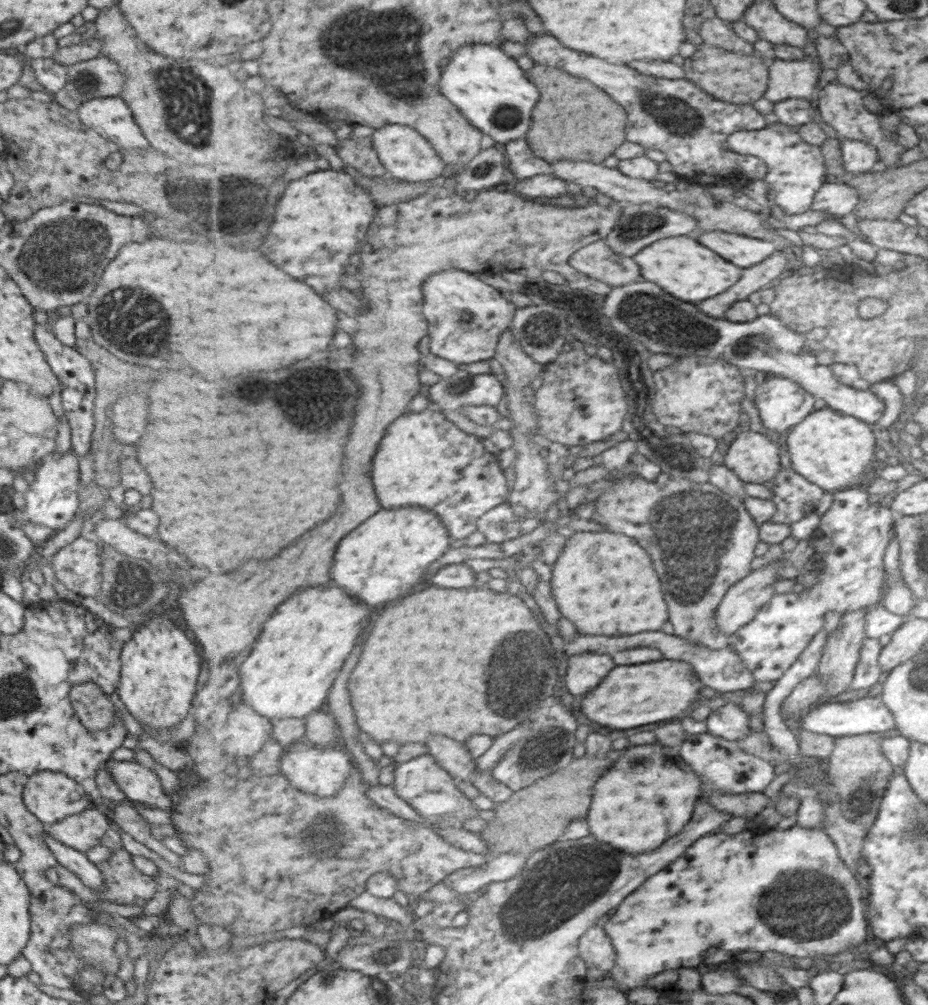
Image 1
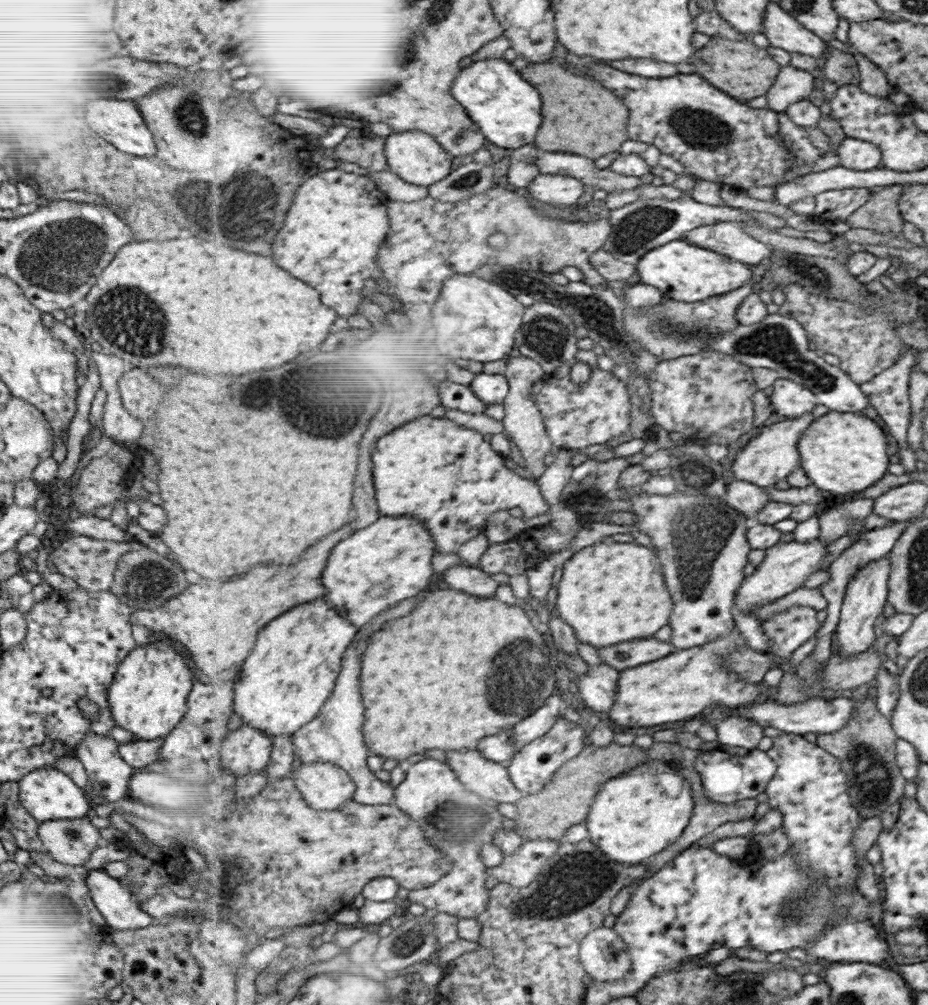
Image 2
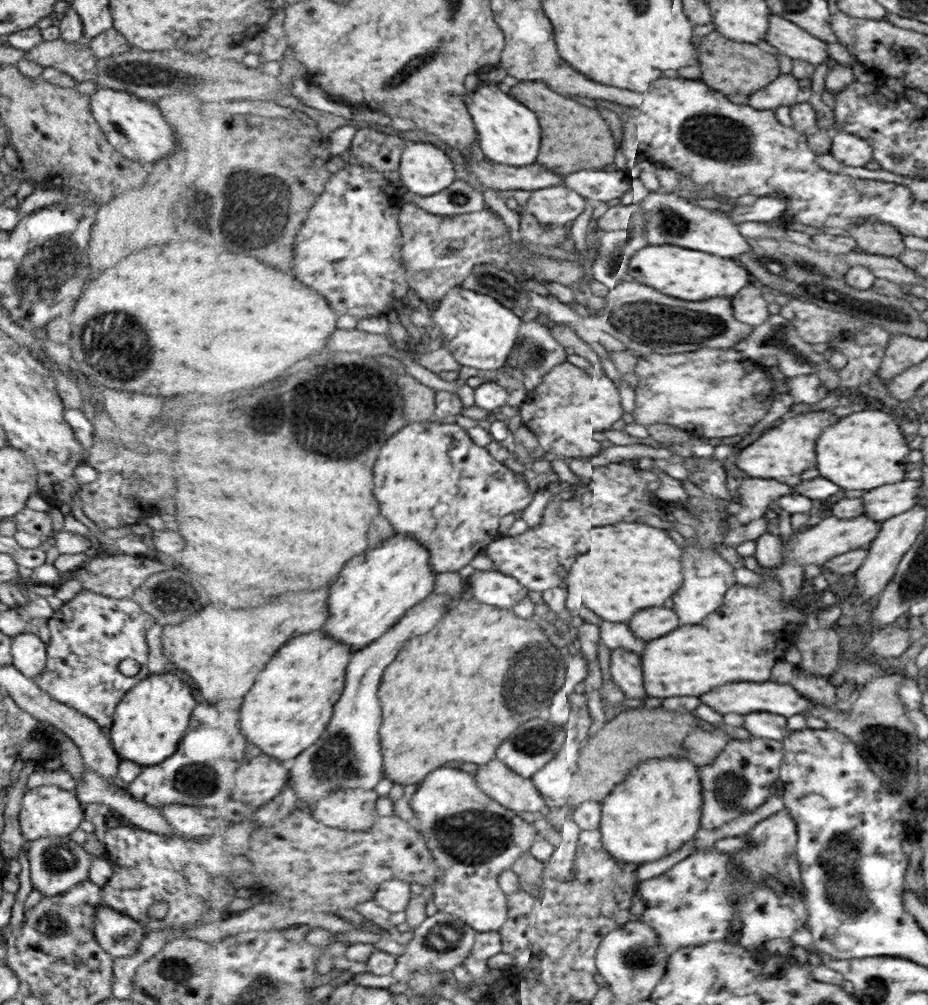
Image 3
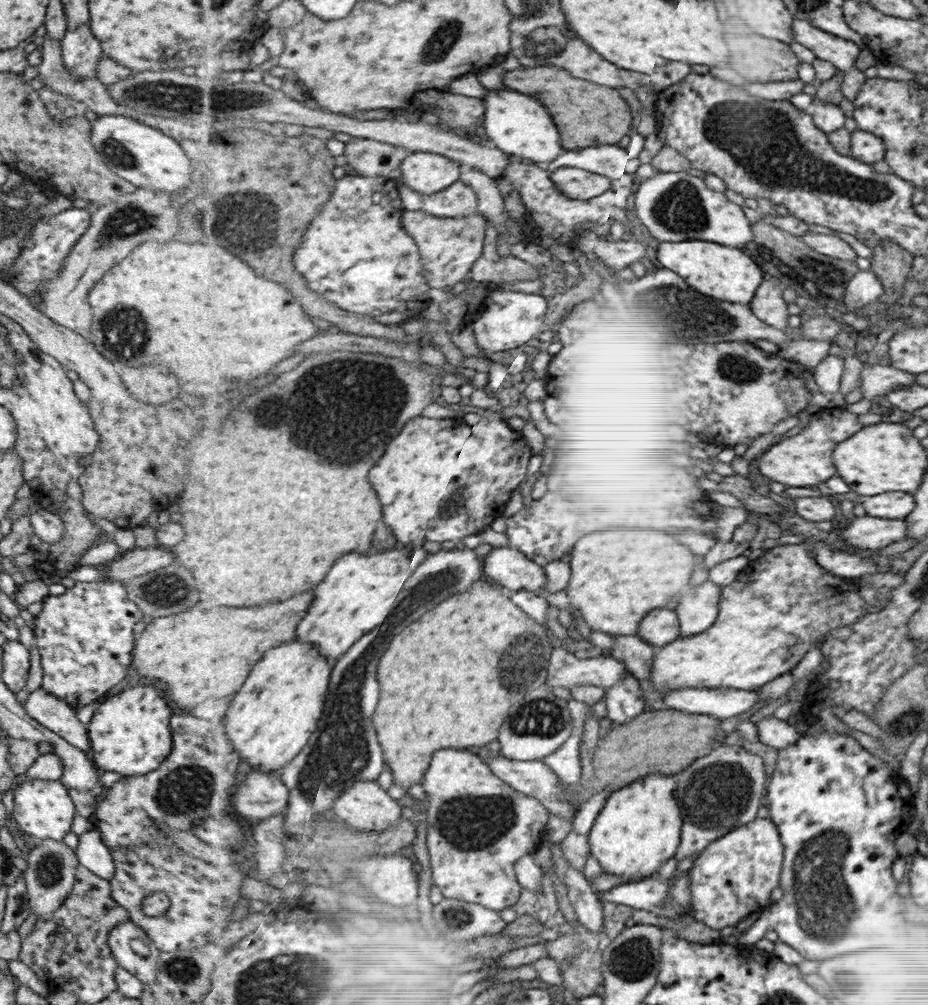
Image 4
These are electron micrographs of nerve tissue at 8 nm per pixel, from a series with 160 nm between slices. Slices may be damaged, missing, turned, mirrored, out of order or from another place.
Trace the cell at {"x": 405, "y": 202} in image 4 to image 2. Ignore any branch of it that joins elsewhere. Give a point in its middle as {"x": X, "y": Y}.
{"x": 475, "y": 178}

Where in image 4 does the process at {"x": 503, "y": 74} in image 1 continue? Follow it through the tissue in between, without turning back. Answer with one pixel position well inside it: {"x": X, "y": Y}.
{"x": 516, "y": 124}

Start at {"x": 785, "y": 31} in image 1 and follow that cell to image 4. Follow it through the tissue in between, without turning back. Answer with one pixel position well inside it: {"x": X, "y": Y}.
{"x": 827, "y": 46}

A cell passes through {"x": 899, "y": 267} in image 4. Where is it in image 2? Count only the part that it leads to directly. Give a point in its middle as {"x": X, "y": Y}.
{"x": 881, "y": 213}

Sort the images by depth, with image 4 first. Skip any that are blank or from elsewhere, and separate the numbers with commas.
4, 3, 2, 1

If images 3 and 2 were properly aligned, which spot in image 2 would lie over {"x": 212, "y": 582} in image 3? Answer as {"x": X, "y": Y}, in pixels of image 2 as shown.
{"x": 201, "y": 562}

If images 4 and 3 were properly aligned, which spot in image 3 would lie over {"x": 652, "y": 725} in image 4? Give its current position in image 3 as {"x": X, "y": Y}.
{"x": 662, "y": 718}

